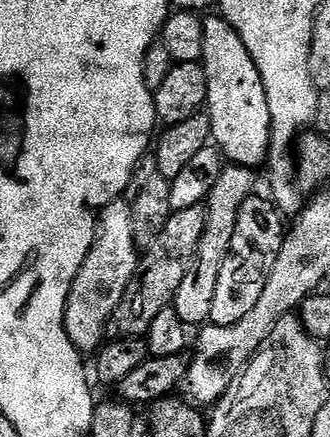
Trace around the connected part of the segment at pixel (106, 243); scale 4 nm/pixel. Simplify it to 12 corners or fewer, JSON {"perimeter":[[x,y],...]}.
{"perimeter":[[130,201],[100,211],[66,328],[105,326],[138,272]]}

